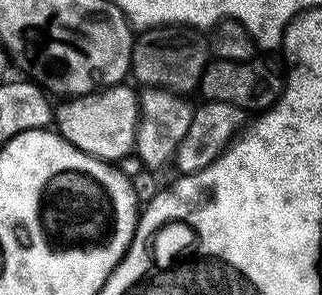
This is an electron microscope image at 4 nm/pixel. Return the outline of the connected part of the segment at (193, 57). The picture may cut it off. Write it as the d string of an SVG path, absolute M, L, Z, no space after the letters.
M163 26L161 28L147 28L137 33L132 58L130 59L130 71L133 79L139 80L139 85L169 88L179 94L190 94L202 83L202 75L208 63L208 40L201 31L191 30L186 26Z

